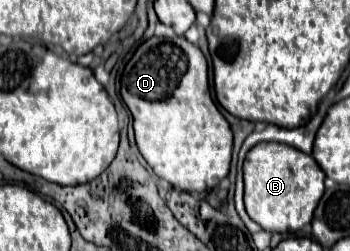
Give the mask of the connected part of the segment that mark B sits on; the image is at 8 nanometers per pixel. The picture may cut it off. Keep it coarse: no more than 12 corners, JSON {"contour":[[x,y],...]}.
{"contour":[[261,142],[243,164],[247,214],[269,232],[311,222],[313,156]]}

